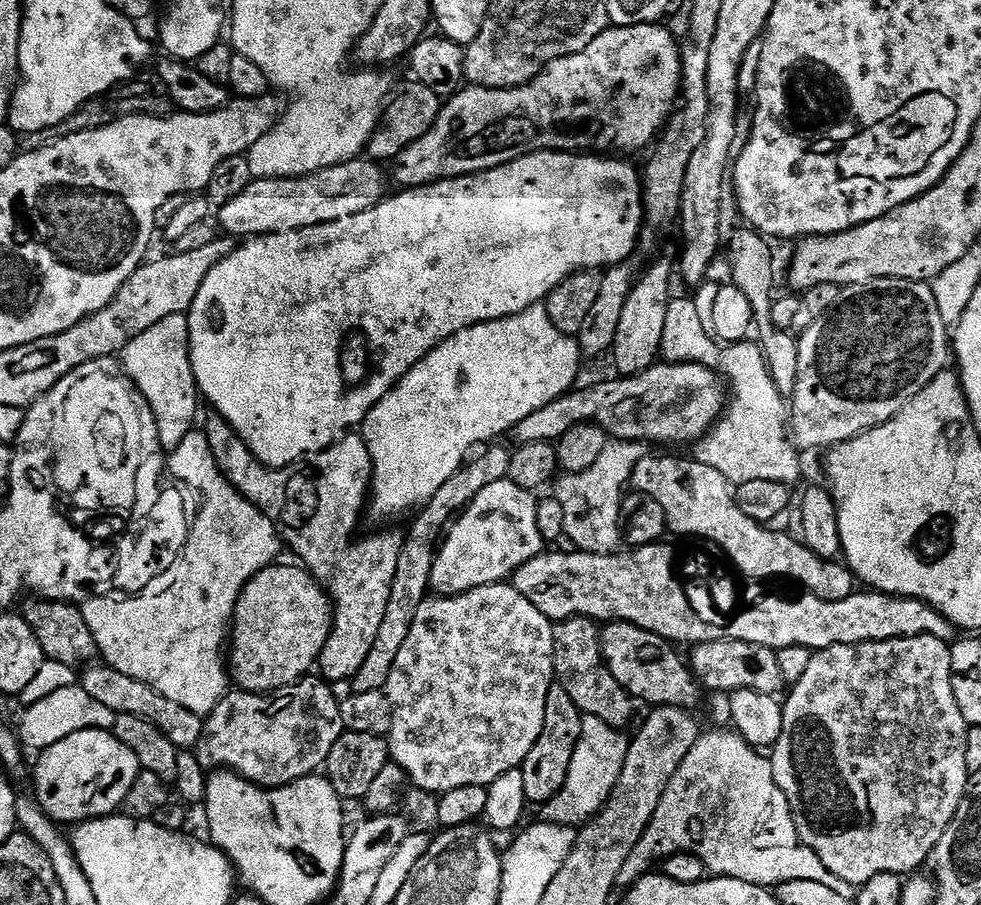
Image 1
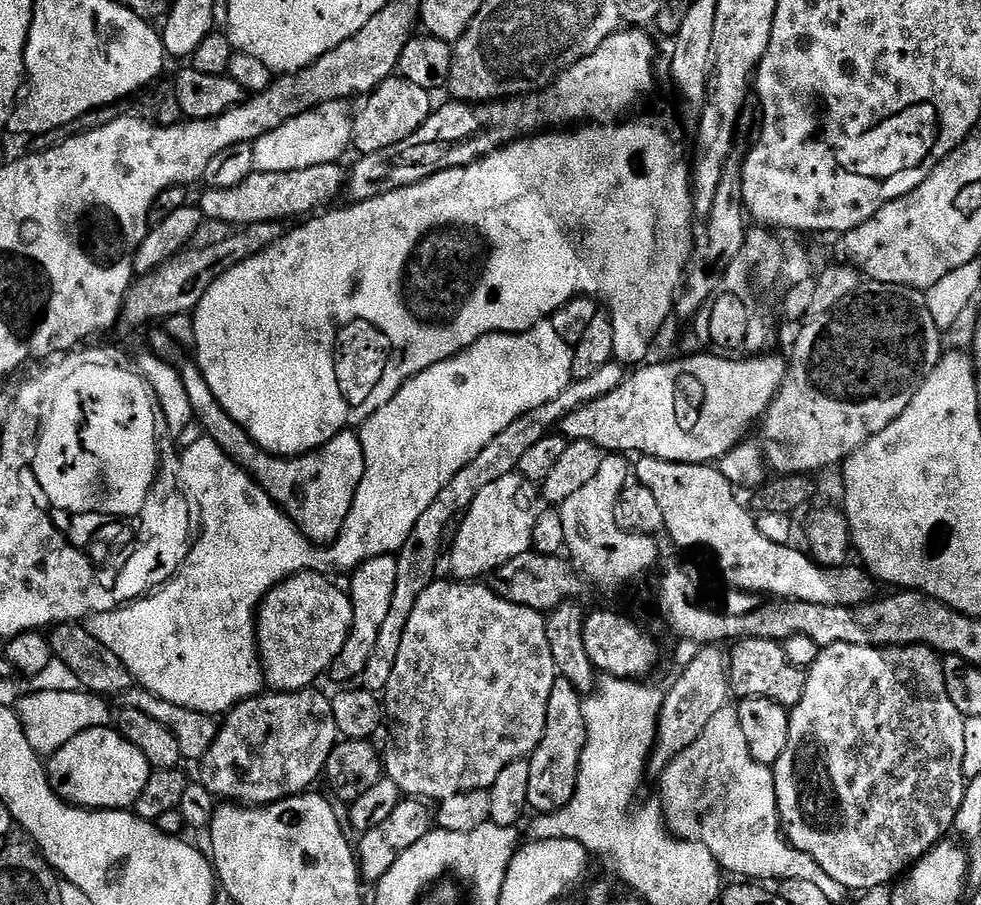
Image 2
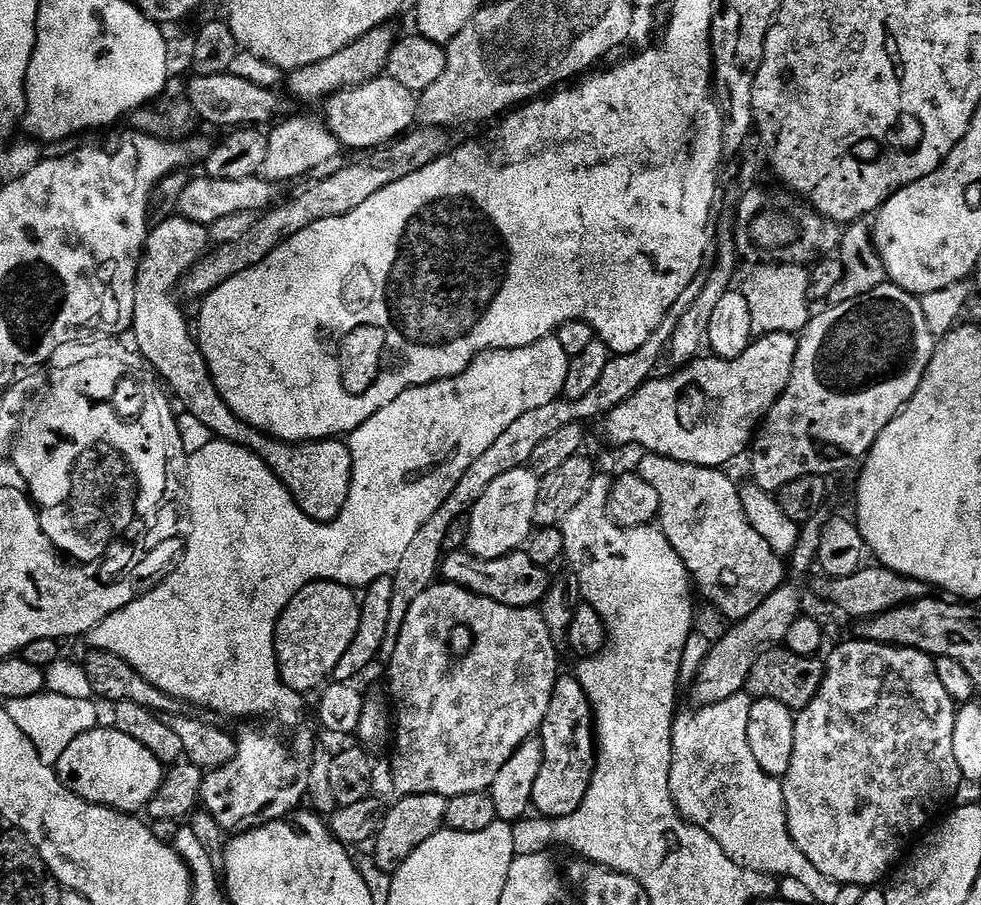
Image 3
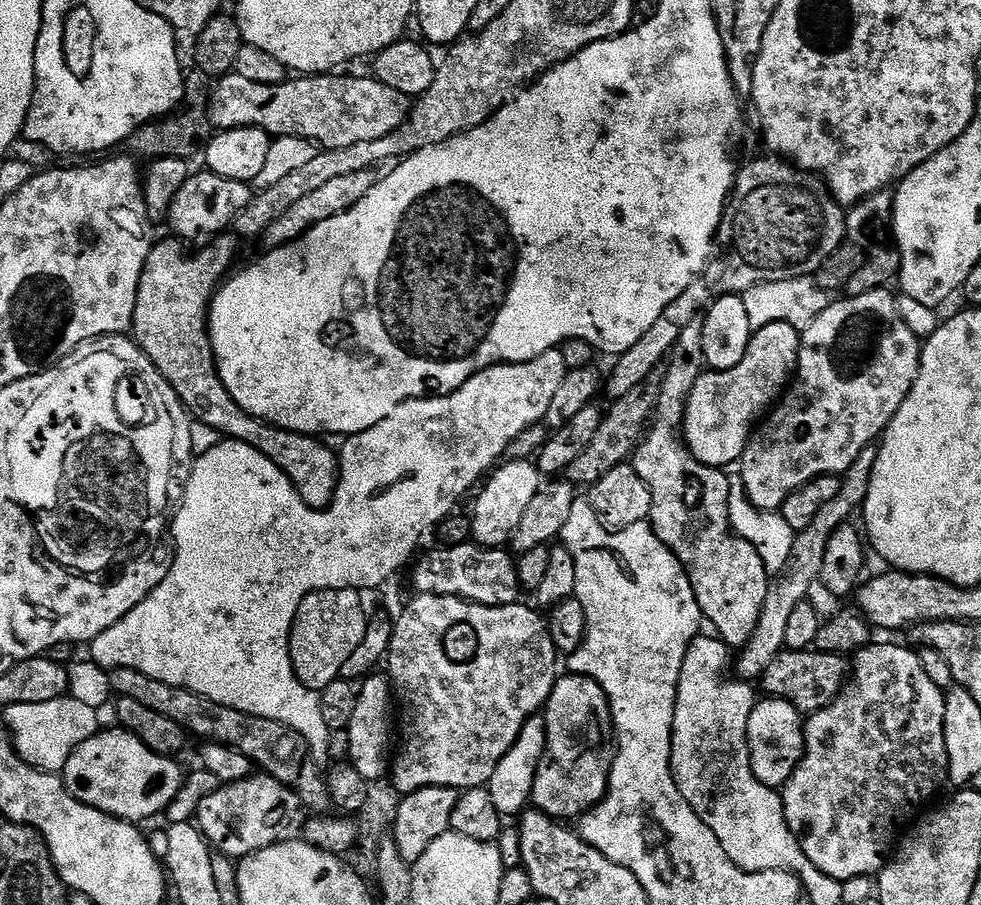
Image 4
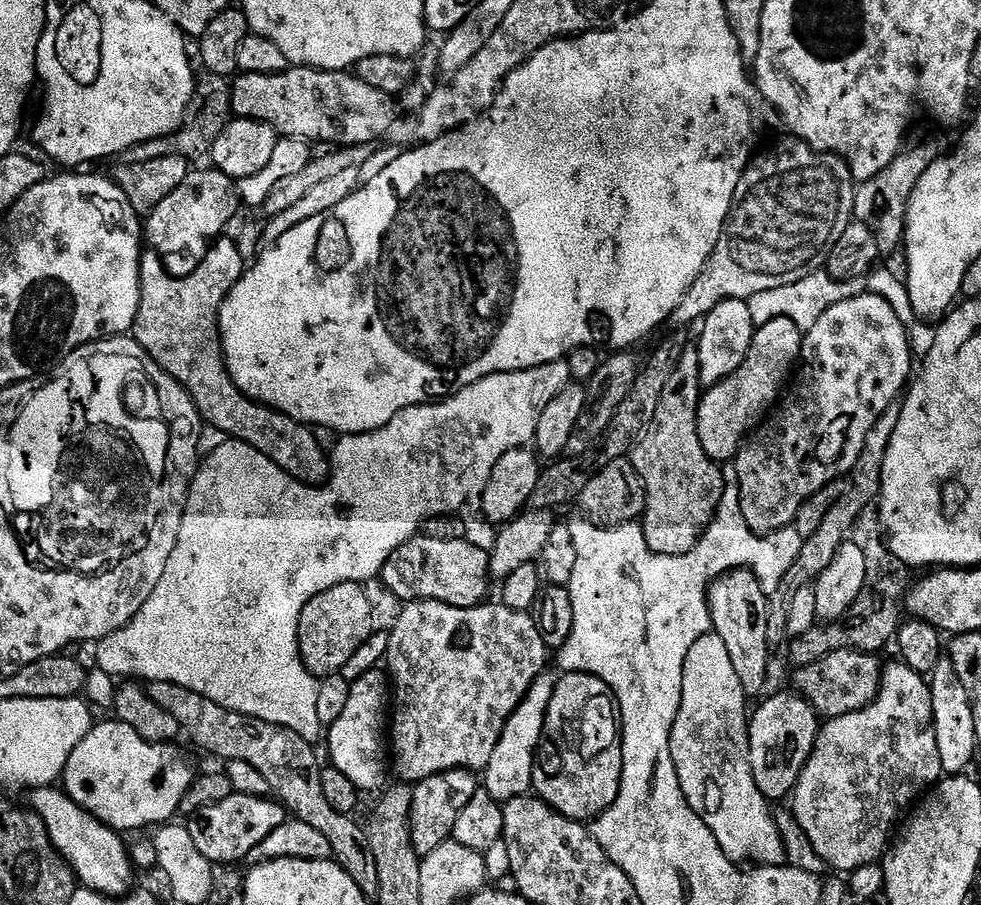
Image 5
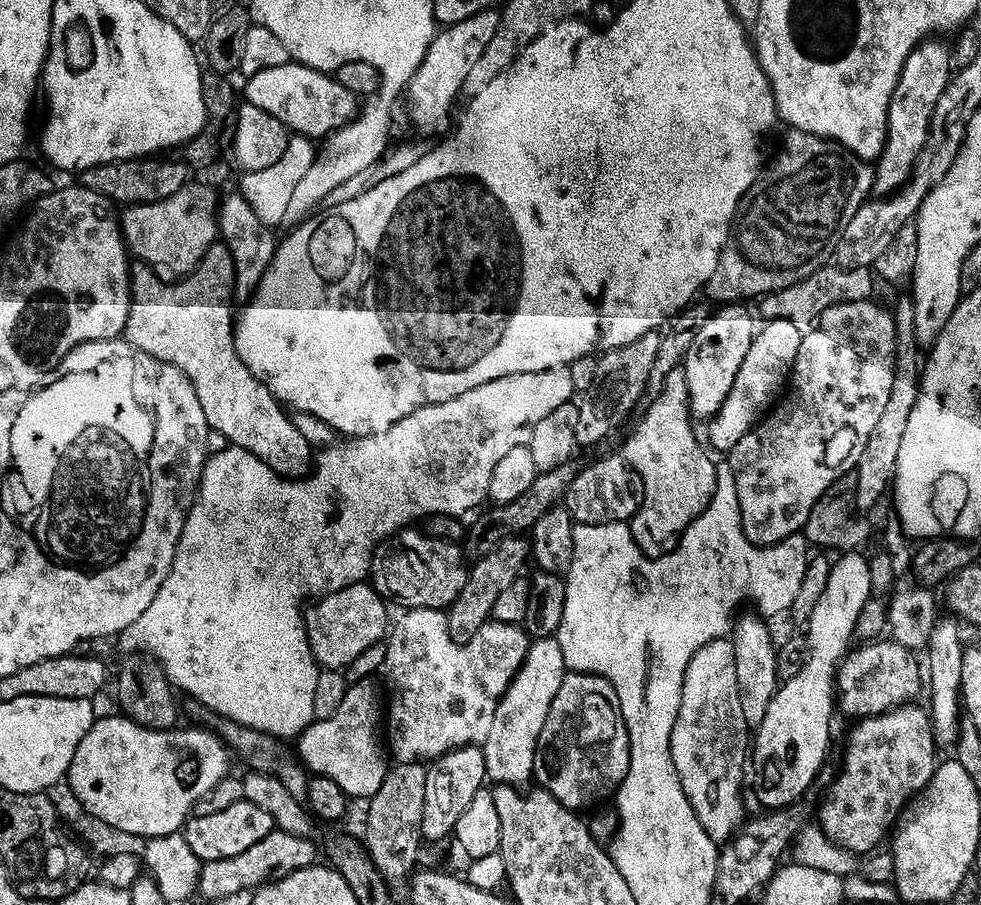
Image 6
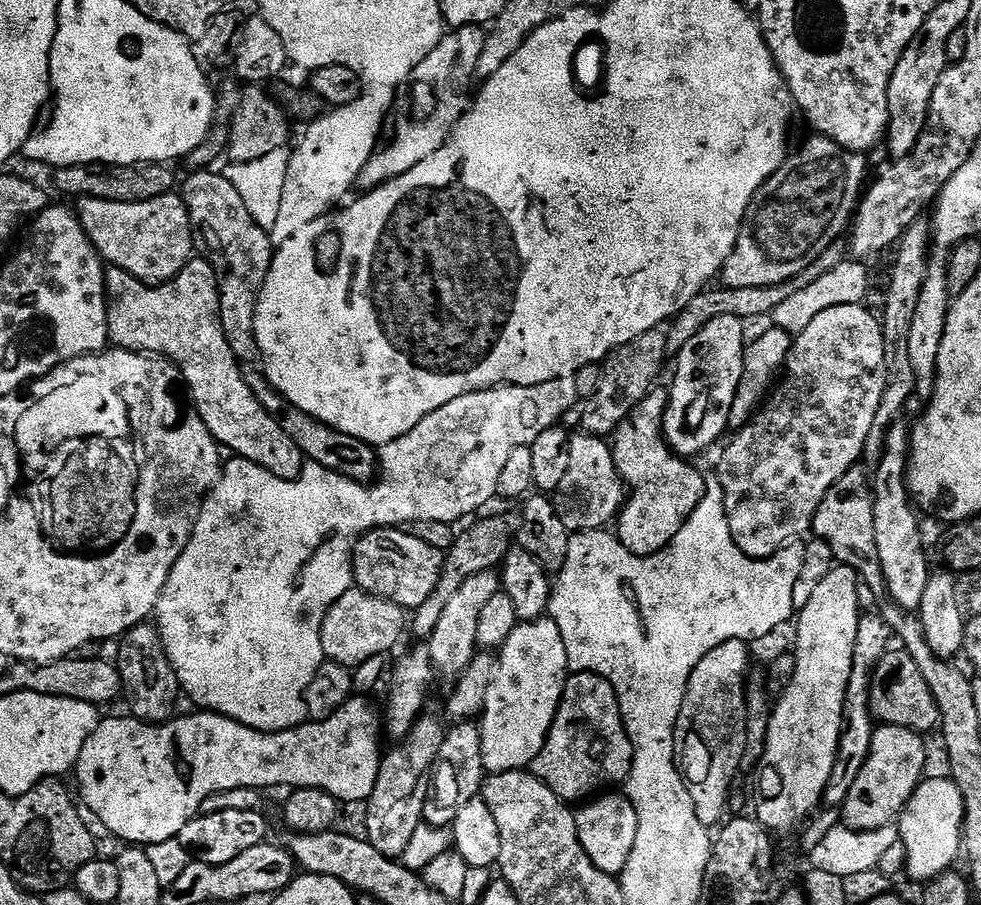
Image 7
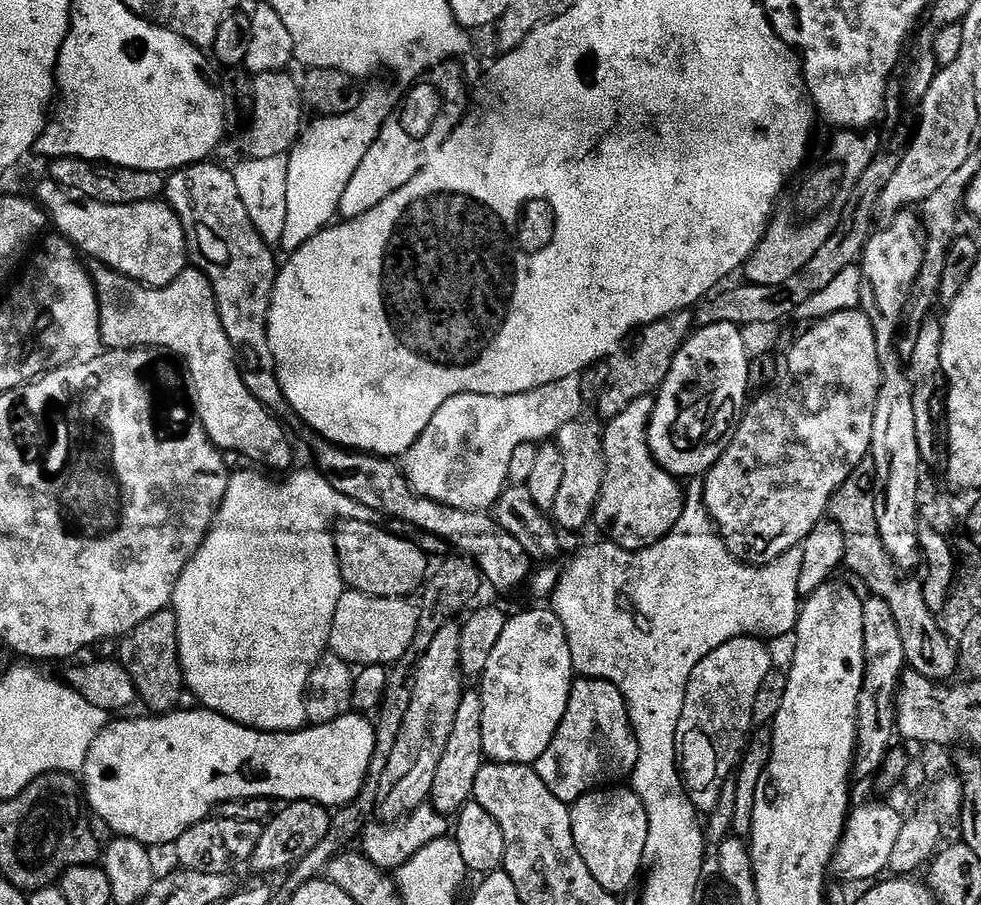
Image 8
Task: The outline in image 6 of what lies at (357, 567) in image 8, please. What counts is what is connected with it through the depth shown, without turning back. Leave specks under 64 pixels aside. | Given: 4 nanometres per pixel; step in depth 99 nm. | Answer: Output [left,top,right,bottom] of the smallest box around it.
[371,530,469,612]

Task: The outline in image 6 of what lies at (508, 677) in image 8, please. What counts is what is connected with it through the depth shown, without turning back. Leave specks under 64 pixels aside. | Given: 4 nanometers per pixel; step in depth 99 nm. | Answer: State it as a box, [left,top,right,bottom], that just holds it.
[482,638,565,786]

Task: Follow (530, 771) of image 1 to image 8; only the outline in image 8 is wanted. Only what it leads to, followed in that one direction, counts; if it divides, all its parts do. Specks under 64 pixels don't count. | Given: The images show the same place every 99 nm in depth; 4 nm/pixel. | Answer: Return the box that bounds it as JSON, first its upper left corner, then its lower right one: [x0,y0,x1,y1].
[534,679,638,806]

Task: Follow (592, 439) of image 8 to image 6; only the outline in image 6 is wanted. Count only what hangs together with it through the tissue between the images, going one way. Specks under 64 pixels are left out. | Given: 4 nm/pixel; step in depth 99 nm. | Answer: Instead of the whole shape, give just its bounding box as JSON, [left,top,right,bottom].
[566,454,641,524]

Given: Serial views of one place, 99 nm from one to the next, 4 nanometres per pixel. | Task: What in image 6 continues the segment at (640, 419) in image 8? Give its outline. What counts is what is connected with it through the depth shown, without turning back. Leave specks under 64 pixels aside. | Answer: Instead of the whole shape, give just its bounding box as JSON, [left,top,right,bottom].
[622,367,716,558]

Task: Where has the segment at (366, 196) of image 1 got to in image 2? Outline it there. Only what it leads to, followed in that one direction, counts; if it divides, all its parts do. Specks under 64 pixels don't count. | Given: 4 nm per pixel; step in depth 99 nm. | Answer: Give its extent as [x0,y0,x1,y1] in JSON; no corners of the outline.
[198,162,346,226]

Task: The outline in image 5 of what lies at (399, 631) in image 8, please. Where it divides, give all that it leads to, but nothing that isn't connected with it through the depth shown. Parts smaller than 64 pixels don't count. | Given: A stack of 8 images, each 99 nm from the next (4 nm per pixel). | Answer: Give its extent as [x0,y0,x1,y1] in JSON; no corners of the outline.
[298,584,372,678]

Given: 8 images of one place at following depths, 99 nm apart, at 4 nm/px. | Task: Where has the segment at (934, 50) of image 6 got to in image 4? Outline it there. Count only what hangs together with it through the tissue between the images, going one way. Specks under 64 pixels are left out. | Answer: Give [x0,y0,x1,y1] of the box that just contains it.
[846,190,900,296]

